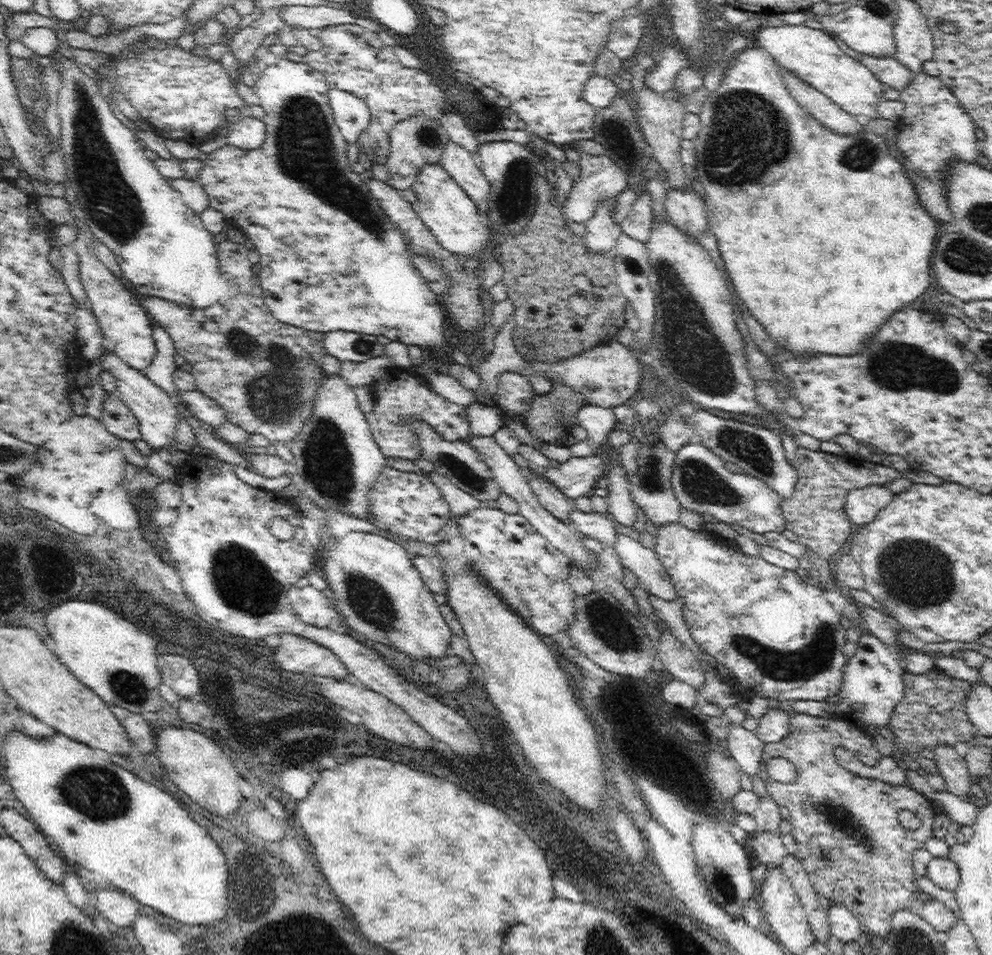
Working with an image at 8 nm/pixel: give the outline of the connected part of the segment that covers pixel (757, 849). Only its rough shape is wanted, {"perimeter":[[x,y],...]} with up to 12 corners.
{"perimeter":[[757,833],[749,853],[766,866],[781,870],[789,855],[781,837]]}

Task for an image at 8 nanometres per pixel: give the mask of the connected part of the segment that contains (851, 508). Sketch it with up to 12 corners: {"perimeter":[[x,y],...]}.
{"perimeter":[[882,485],[850,492],[850,526],[871,523],[895,494]]}

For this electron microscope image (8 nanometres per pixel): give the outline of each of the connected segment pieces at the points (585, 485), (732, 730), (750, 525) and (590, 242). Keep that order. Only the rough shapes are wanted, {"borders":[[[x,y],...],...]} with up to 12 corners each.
{"borders":[[[571,456],[558,468],[534,468],[574,502],[589,496],[608,458]],[[741,724],[728,730],[727,747],[742,773],[759,776],[763,746]],[[685,444],[671,485],[680,506],[756,534],[784,532],[782,497]],[[612,199],[585,225],[584,246],[604,257],[617,248],[621,225],[608,217]]]}

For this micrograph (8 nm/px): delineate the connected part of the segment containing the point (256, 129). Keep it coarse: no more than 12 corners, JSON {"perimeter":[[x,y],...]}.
{"perimeter":[[250,117],[231,125],[230,146],[252,151],[266,137],[265,121]]}

